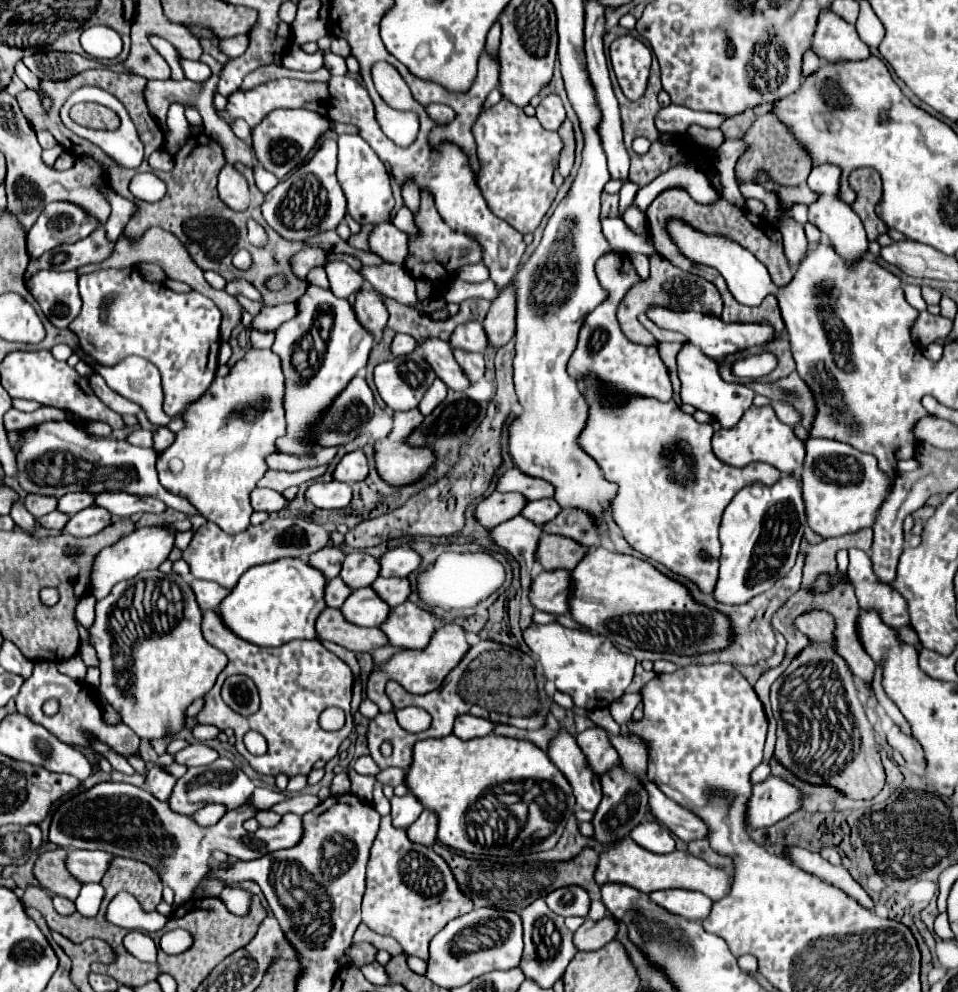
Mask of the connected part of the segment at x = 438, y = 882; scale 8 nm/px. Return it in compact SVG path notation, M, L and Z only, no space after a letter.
M389 815L381 817L381 829L371 847L371 859L367 865L367 891L363 897L363 923L379 935L391 935L393 939L397 939L405 953L427 961L429 959L429 941L451 919L465 915L471 909L473 909L473 903L471 903L471 899L461 895L459 885L455 883L455 877L453 877L449 865L431 847L413 843L407 837L405 829L393 827Z

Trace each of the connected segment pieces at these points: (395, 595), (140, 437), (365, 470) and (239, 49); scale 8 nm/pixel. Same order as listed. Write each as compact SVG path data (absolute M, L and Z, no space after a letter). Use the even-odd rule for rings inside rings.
M379 577L371 587L375 587L375 591L379 591L379 595L383 595L383 599L387 599L387 603L391 603L393 607L405 603L411 595L411 581L401 577Z
M135 429L135 431L131 431L131 435L127 437L127 441L133 443L133 445L139 445L139 447L153 449L153 433L151 433L151 431L145 431L145 429Z
M361 449L347 453L341 459L341 463L335 467L335 473L333 473L337 481L349 483L349 485L363 481L367 475L369 475L369 461Z
M235 35L235 37L231 37L231 39L225 39L225 41L221 41L221 51L229 57L229 59L235 59L235 57L239 57L239 55L243 55L245 53L245 45L249 45L249 35L245 37L245 35Z

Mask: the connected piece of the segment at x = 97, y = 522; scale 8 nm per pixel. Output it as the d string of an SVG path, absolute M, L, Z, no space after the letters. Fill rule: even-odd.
M93 505L93 507L87 507L87 509L75 513L69 519L63 533L71 533L75 537L91 537L91 535L103 531L107 525L111 525L111 517L113 515L107 509Z

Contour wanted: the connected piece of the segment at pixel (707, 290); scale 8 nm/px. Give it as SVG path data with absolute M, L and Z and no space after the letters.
M653 255L649 279L639 283L639 287L633 287L627 295L627 299L623 299L623 303L619 305L621 329L629 340L641 343L641 345L655 345L655 339L659 343L663 343L663 341L685 343L687 341L685 335L675 333L675 331L667 331L667 329L659 329L645 314L641 315L641 313L647 313L651 307L663 307L663 309L671 309L671 311L699 311L703 315L719 317L721 309L723 309L723 301L721 301L717 287L713 283L709 283L707 279L703 279L695 273L681 271L679 267L675 267L671 261L667 261L661 255Z

